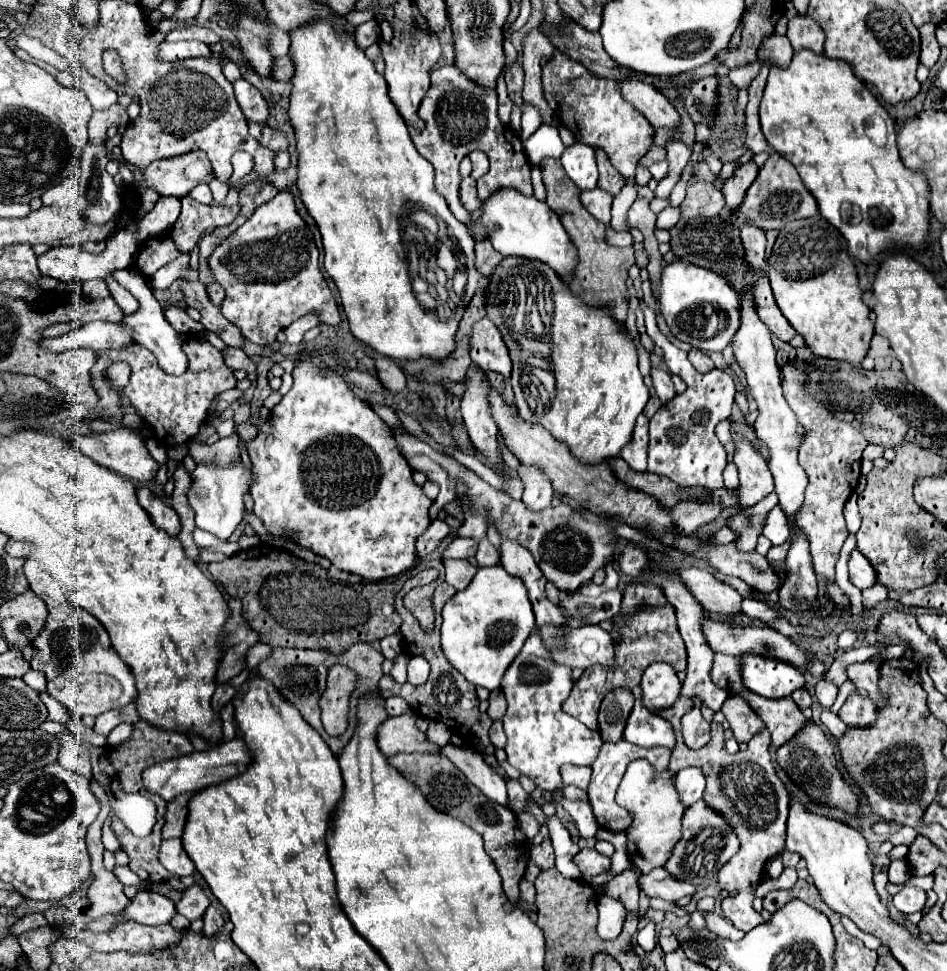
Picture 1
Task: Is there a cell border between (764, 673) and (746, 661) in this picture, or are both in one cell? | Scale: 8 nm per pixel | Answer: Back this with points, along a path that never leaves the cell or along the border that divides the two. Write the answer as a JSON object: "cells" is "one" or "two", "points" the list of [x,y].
{"cells":"one","points":[[759,676]]}

